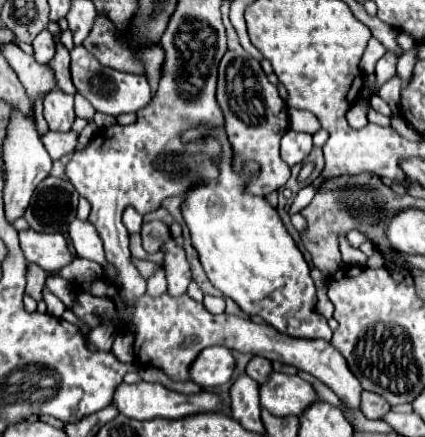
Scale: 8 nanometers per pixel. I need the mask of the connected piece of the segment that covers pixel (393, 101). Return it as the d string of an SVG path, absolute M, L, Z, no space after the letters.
M393 76L393 78L391 78L387 84L383 84L381 90L379 90L379 96L381 96L389 106L391 106L393 112L399 112L401 88L403 88L403 82L401 82L397 76Z

